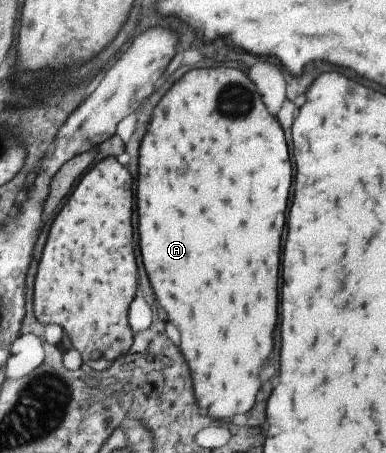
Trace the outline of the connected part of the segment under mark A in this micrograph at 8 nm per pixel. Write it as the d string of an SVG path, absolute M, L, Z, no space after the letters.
M208 67L208 69L192 69L180 77L158 101L152 109L146 135L140 141L138 149L138 171L136 171L136 221L138 221L138 239L140 239L140 253L144 261L146 275L150 279L152 291L156 301L164 309L164 315L174 323L180 333L178 347L188 361L193 394L197 404L210 419L216 419L220 424L227 424L232 417L246 413L254 397L260 389L258 369L260 363L268 359L268 353L274 347L274 325L276 325L276 309L278 309L278 255L280 255L280 233L284 229L284 213L288 207L288 191L292 183L292 167L288 161L288 149L284 145L282 129L278 121L266 111L256 93L254 83L244 75L244 71L234 67Z

